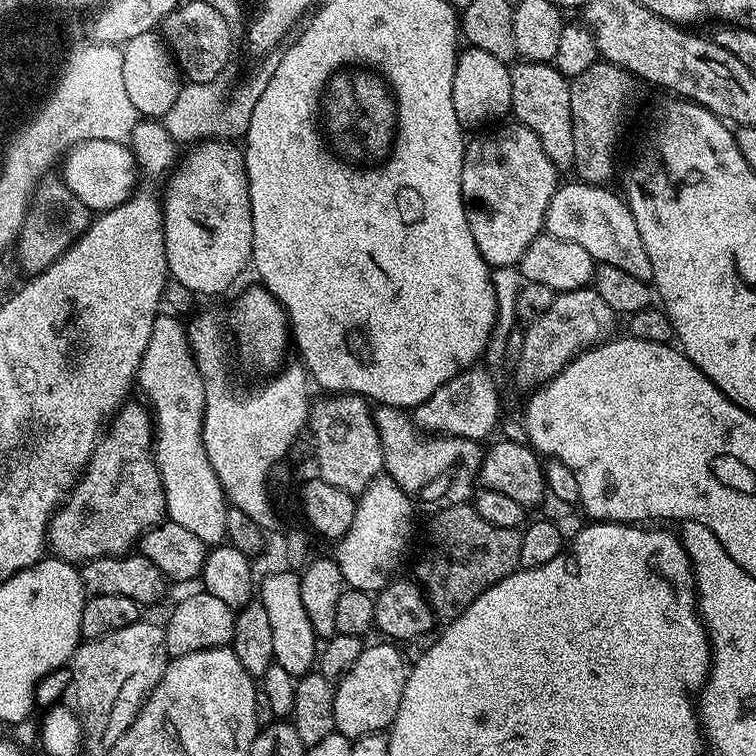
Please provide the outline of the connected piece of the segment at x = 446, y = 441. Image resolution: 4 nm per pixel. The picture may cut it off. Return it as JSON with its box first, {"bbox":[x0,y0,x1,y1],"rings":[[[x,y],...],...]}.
{"bbox":[375,408,485,510],"rings":[[[402,408],[375,409],[376,429],[382,442],[384,455],[384,472],[390,479],[397,482],[398,487],[417,505],[425,504],[431,510],[449,508],[459,504],[469,503],[478,488],[480,467],[484,461],[485,445],[479,440],[462,438],[461,436],[445,436],[443,434],[422,434],[416,427],[413,417]]]}

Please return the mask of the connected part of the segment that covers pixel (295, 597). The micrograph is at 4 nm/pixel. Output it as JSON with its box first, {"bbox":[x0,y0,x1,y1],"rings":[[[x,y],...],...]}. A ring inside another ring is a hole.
{"bbox":[258,572,318,678],"rings":[[[274,572],[268,575],[261,586],[259,583],[258,598],[266,608],[270,626],[274,631],[275,663],[282,666],[287,673],[299,678],[307,675],[317,661],[318,637],[306,610],[303,609],[299,575],[292,572]]]}

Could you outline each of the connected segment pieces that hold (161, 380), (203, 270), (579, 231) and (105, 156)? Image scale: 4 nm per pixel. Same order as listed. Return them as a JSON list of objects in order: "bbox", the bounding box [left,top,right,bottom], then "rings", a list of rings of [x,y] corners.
[{"bbox":[138,314,230,544],"rings":[[[167,314],[157,316],[154,330],[150,330],[150,342],[146,342],[146,354],[142,354],[138,388],[148,395],[146,404],[154,421],[154,455],[166,494],[167,519],[202,538],[204,544],[225,543],[230,505],[218,474],[214,474],[214,466],[210,466],[210,458],[206,458],[202,440],[204,382],[196,369],[185,321]]]},{"bbox":[163,138,252,296],"rings":[[[224,138],[193,143],[163,185],[164,241],[171,279],[188,292],[216,296],[249,267],[252,207],[244,153]]]},{"bbox":[544,183,651,281],"rings":[[[561,183],[554,198],[550,198],[544,232],[559,240],[578,242],[578,246],[599,263],[618,266],[618,270],[626,270],[626,274],[634,274],[634,278],[651,281],[650,254],[646,254],[646,246],[642,246],[642,234],[638,234],[638,222],[634,222],[628,201],[619,191],[611,192],[611,187],[575,183]]]},{"bbox":[61,139,138,213],"rings":[[[88,139],[72,145],[65,155],[61,179],[68,189],[87,206],[89,211],[101,213],[117,208],[135,192],[138,181],[136,157],[123,141]]]}]

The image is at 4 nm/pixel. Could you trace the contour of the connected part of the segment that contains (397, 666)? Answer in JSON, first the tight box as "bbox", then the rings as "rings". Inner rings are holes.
{"bbox":[334,643,410,738],"rings":[[[383,643],[365,646],[350,674],[336,684],[334,722],[336,731],[343,736],[355,738],[371,732],[383,732],[391,729],[396,720],[410,668],[405,661],[405,653],[395,643]]]}

